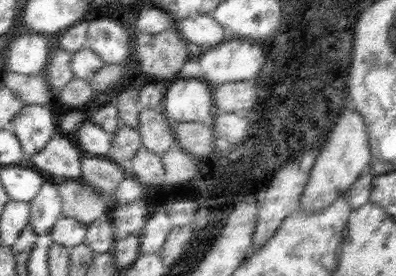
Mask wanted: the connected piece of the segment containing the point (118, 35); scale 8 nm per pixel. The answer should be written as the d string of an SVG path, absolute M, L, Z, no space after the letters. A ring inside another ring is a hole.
M103 19L89 21L86 47L91 48L105 64L125 63L133 50L130 44L129 35L121 23L103 23Z

